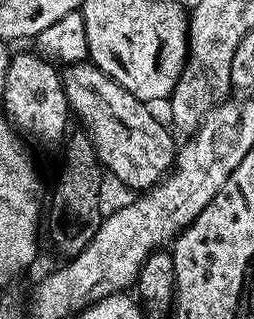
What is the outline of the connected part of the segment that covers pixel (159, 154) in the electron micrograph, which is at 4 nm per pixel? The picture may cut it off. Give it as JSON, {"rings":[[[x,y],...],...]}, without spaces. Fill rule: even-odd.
{"rings":[[[92,62],[66,64],[60,74],[69,111],[81,119],[80,127],[89,133],[102,169],[129,188],[141,188],[137,190],[148,190],[161,183],[174,167],[179,148],[176,143],[173,145],[174,133],[157,121],[149,109],[152,107],[135,98],[131,90],[123,90],[119,82],[103,74]]]}

